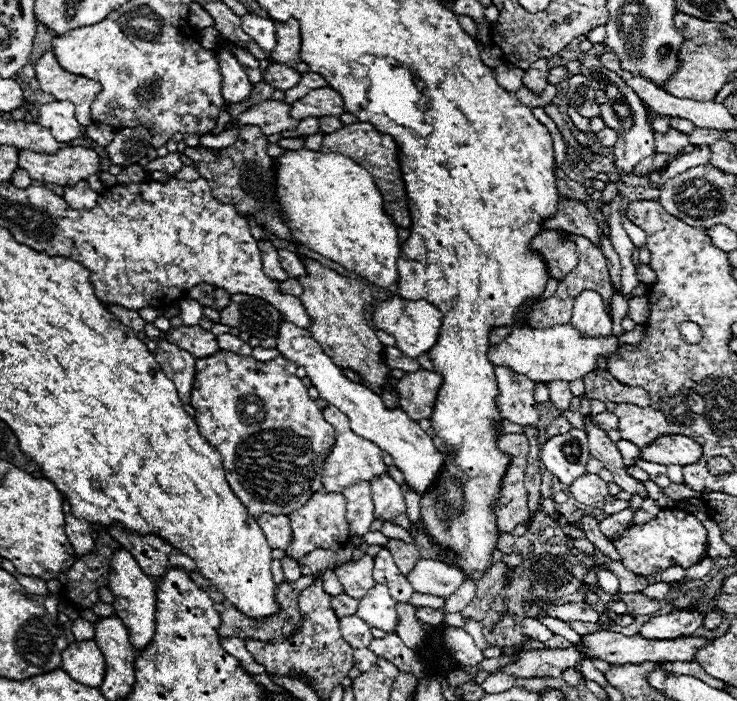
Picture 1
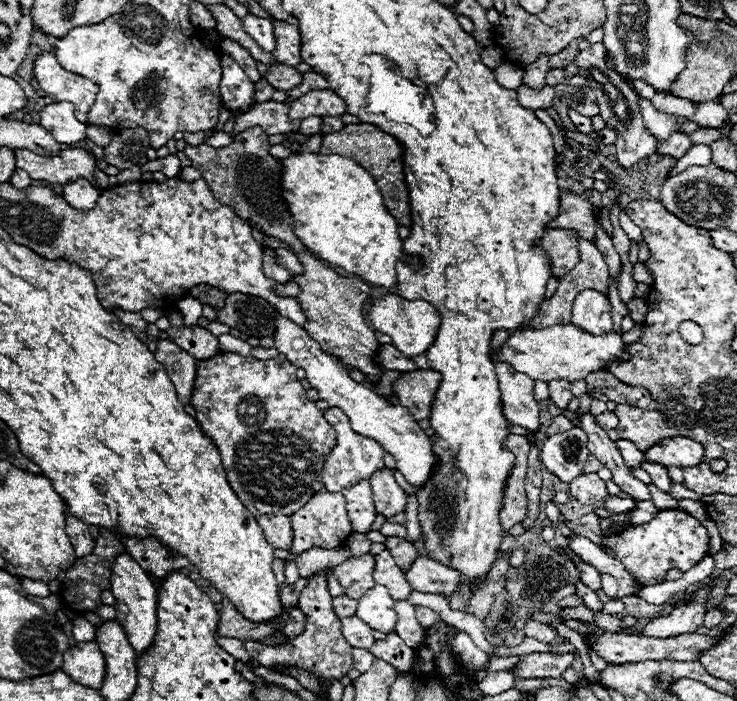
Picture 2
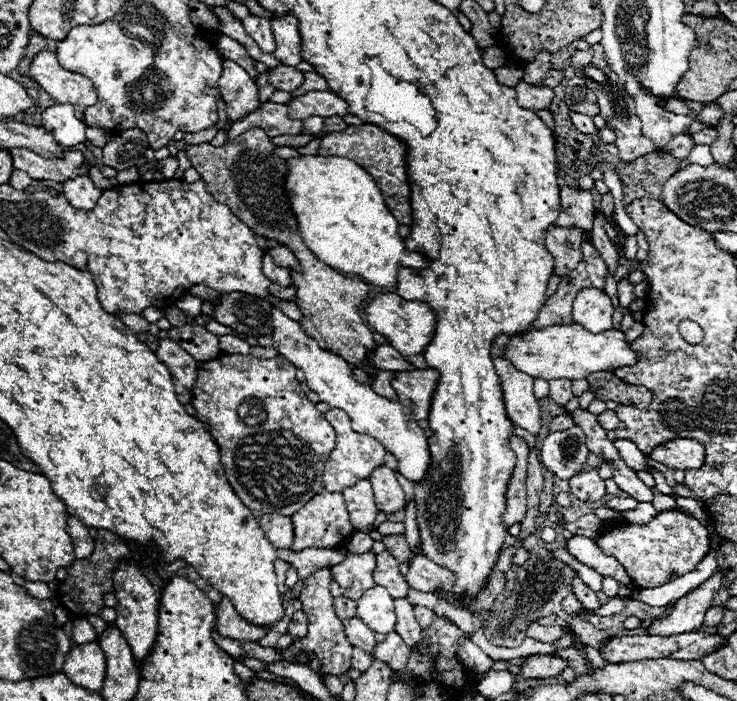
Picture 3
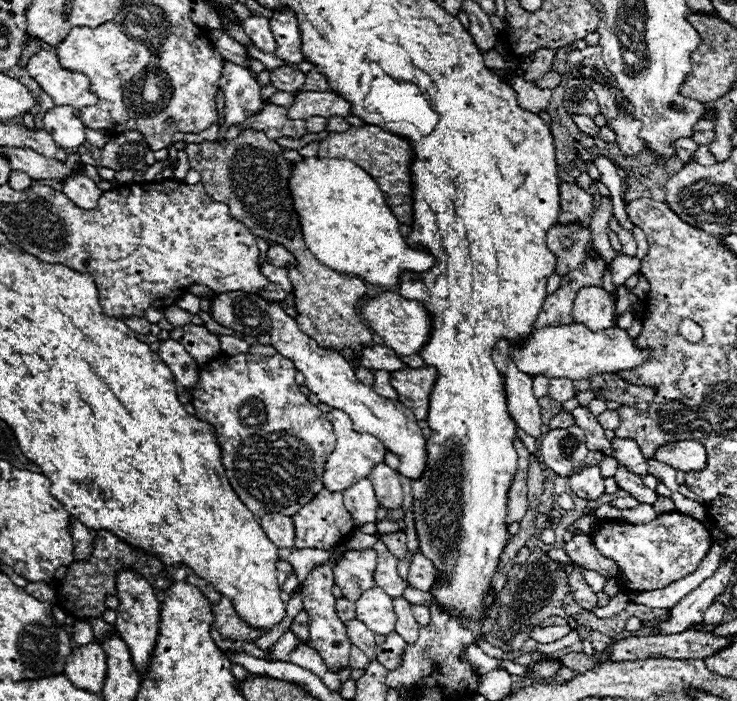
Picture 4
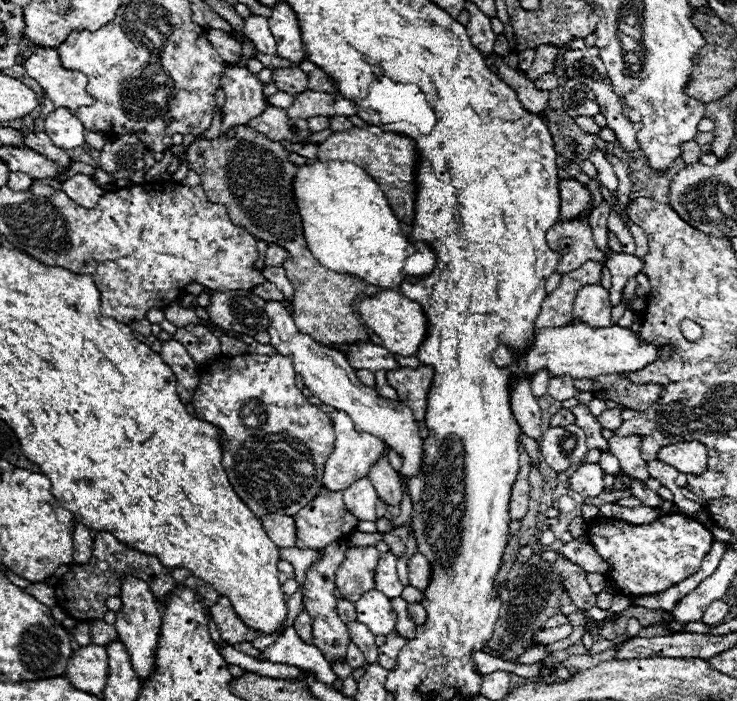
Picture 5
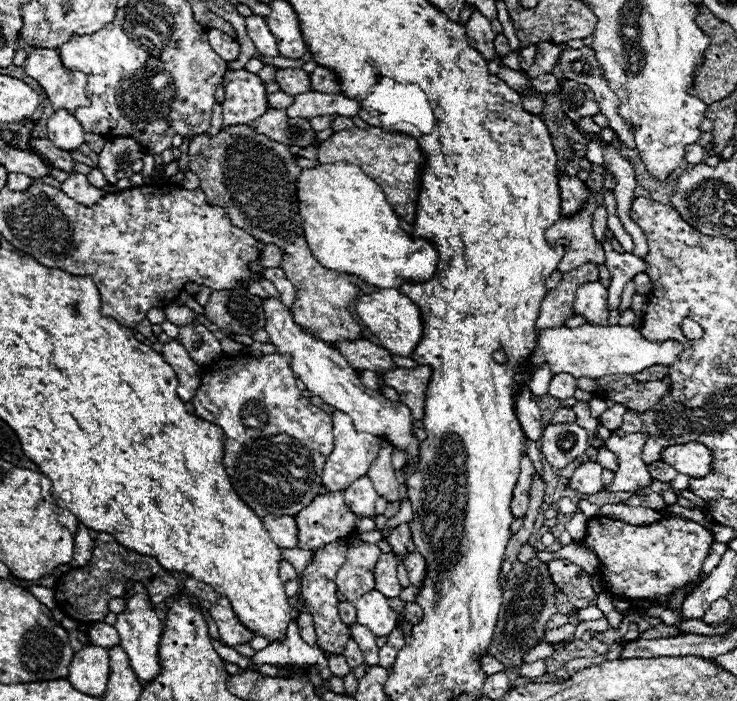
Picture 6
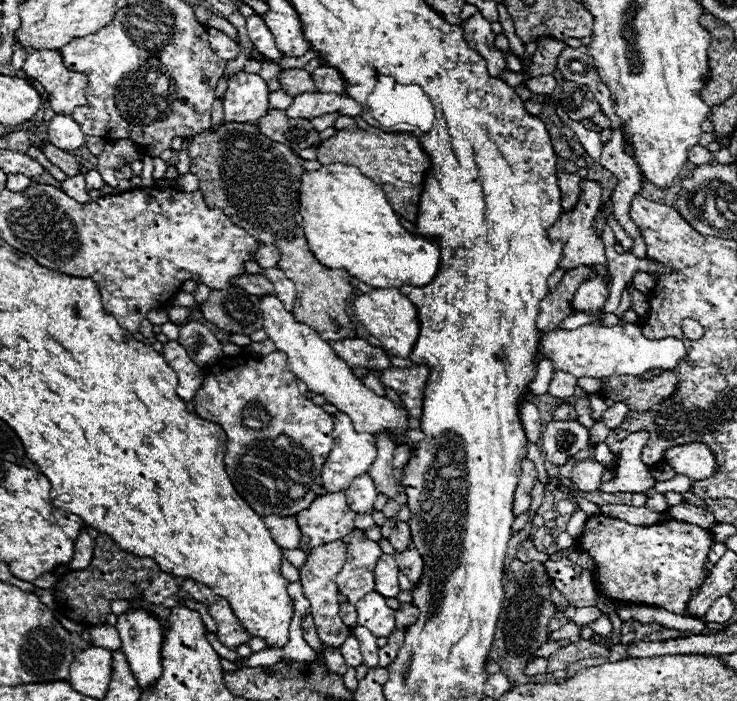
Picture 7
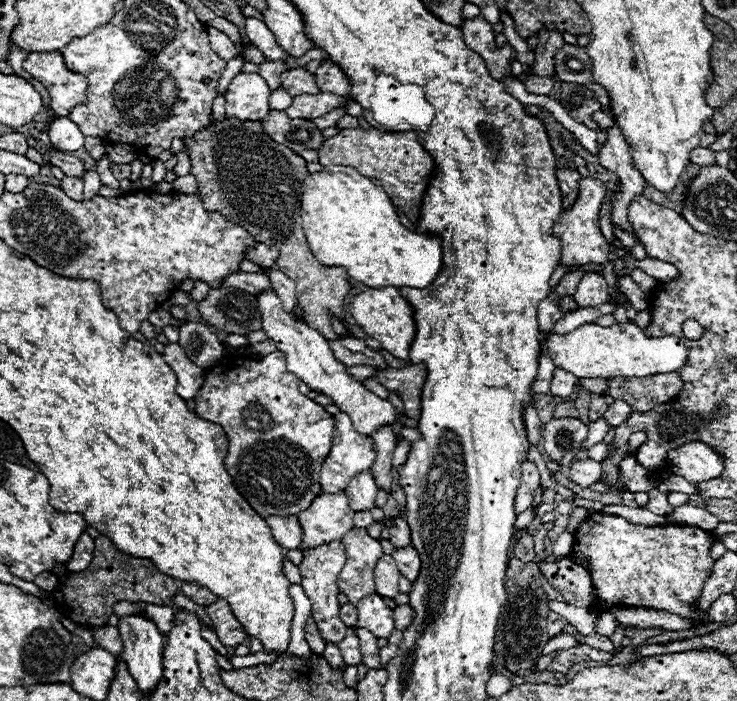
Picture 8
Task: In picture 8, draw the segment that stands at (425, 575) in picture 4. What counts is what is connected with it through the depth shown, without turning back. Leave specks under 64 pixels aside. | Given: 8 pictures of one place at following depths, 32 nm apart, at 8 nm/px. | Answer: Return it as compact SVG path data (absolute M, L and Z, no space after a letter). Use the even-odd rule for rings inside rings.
M406 546L406 548L396 548L396 550L392 552L392 556L394 556L394 562L396 562L398 570L400 570L410 582L414 582L414 580L418 578L418 574L420 574L420 564L422 564L418 552L416 552L412 546Z

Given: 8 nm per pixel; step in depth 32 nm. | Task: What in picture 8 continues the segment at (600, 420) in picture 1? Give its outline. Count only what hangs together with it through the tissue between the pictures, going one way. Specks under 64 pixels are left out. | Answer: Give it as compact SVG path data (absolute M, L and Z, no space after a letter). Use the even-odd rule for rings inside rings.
M616 400L616 402L604 412L602 418L606 420L608 426L616 428L616 426L620 426L620 424L630 416L630 412L632 412L632 408L630 408L624 400Z

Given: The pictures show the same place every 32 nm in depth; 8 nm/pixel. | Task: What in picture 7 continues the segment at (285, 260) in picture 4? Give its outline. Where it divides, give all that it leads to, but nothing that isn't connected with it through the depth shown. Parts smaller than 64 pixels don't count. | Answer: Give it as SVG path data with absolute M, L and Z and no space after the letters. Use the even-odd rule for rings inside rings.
M260 244L254 260L262 266L262 268L274 268L280 260L280 250L274 244Z

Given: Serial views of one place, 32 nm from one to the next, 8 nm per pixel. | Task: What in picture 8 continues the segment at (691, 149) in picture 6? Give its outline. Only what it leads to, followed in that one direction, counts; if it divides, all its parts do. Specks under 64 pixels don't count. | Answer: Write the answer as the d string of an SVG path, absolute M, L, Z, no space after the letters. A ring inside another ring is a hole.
M698 146L698 148L694 148L694 152L690 152L690 162L698 164L698 166L710 166L710 164L714 164L714 152Z

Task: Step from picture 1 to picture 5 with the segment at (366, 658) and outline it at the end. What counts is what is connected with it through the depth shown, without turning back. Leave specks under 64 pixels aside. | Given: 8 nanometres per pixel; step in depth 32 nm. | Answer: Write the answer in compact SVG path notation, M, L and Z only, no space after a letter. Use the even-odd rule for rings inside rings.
M350 642L350 646L348 646L346 660L348 660L348 666L352 666L352 668L364 668L364 666L368 666L362 650L360 650L356 644L352 644L352 642Z

